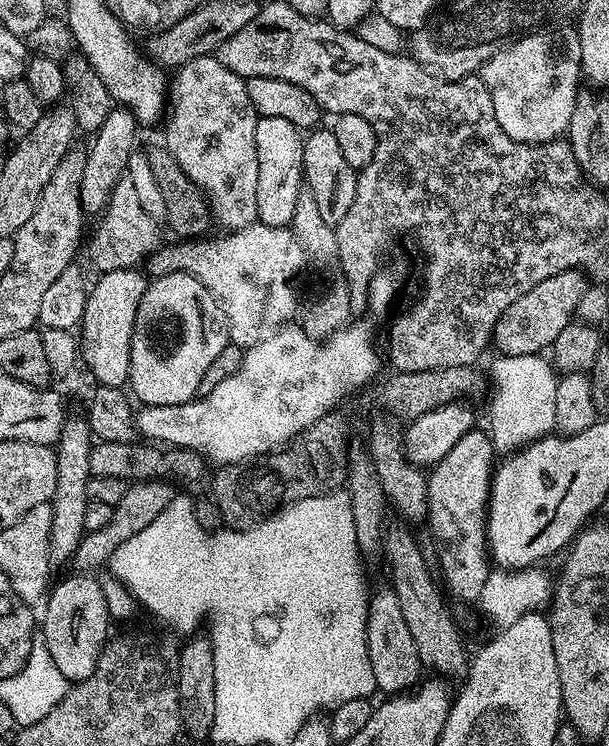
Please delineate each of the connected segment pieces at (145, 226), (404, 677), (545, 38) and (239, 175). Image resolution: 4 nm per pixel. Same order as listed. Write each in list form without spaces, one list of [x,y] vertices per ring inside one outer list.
[[[126,174],[114,186],[110,202],[100,213],[95,224],[92,241],[88,244],[88,260],[100,274],[143,265],[162,244],[160,232],[156,229],[159,228],[158,222],[150,214],[146,214],[146,209],[140,205],[138,194]]]
[[[384,586],[371,593],[368,601],[368,657],[370,670],[374,670],[376,687],[384,694],[404,694],[415,689],[421,679],[422,665],[418,646],[414,646],[414,637],[406,626],[406,617],[402,614],[402,602],[394,594],[391,586]]]
[[[572,26],[523,36],[495,52],[480,67],[478,76],[486,90],[490,90],[494,118],[498,118],[498,126],[502,126],[514,142],[549,144],[567,133],[576,97],[582,88],[580,33],[575,27],[568,27]]]
[[[215,55],[210,56],[203,56],[202,58],[194,58],[190,62],[186,62],[180,68],[175,69],[174,75],[171,77],[170,80],[170,91],[166,97],[166,119],[163,121],[164,124],[164,145],[163,147],[173,156],[174,159],[177,160],[178,166],[182,168],[188,175],[188,177],[195,182],[195,184],[204,191],[204,195],[208,197],[208,206],[212,214],[213,221],[218,225],[221,224],[221,229],[227,230],[228,232],[236,232],[240,228],[245,228],[246,226],[250,226],[251,224],[257,223],[256,215],[258,214],[258,154],[256,153],[256,147],[254,146],[254,126],[256,125],[256,121],[258,119],[256,112],[250,106],[250,96],[246,94],[246,80],[245,77],[239,76],[236,73],[235,67],[229,66],[228,68],[226,65],[223,64],[222,61],[216,60],[220,59],[217,58]]]

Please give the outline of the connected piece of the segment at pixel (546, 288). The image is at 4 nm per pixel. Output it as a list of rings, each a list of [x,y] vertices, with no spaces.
[[[579,269],[563,271],[538,282],[534,289],[512,302],[499,316],[492,332],[493,347],[501,355],[533,356],[549,349],[558,334],[573,321],[576,308],[589,288],[587,275]]]

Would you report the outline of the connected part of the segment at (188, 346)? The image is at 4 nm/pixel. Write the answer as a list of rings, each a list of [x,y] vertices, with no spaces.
[[[185,272],[155,277],[142,294],[138,318],[134,318],[128,375],[131,395],[140,399],[141,405],[187,404],[199,393],[202,374],[206,374],[210,362],[229,342],[228,320],[198,278]]]

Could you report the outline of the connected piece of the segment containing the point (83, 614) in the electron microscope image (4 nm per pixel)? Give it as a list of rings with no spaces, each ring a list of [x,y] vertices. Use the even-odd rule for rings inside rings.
[[[92,574],[72,575],[76,576],[66,577],[57,588],[55,585],[47,593],[46,603],[43,605],[44,616],[42,612],[42,638],[46,642],[46,650],[50,650],[50,658],[54,658],[54,666],[58,666],[58,670],[62,670],[62,674],[70,682],[79,682],[90,678],[90,674],[94,674],[98,666],[98,658],[110,639],[110,617],[106,610],[106,598],[100,580],[92,577],[95,576]]]

